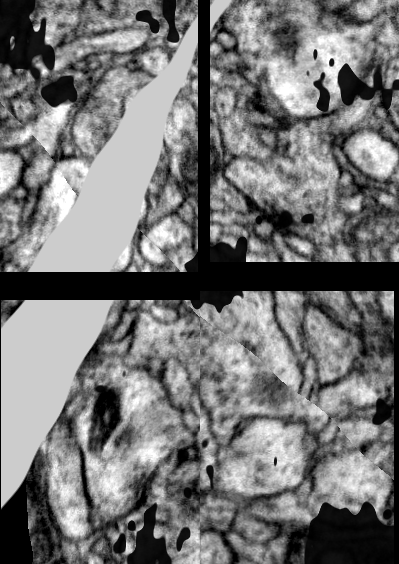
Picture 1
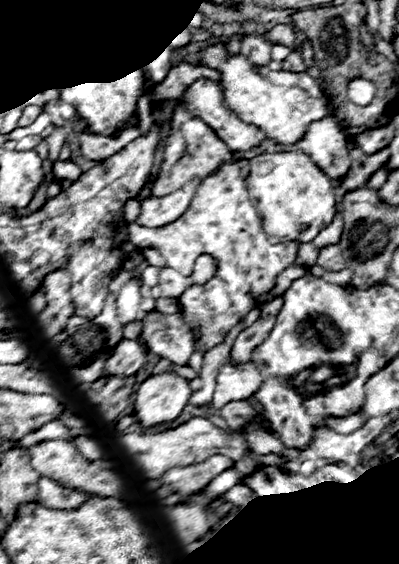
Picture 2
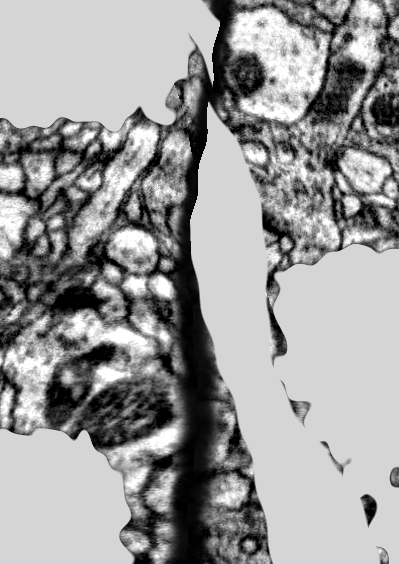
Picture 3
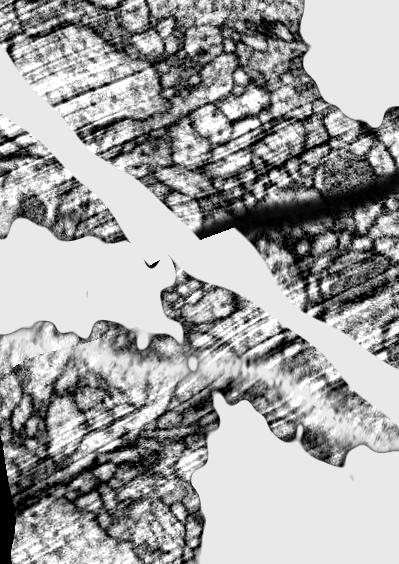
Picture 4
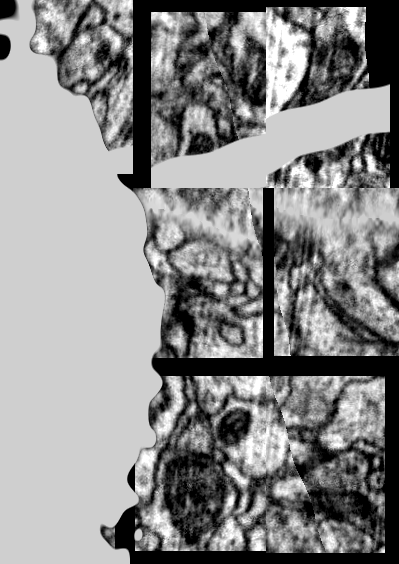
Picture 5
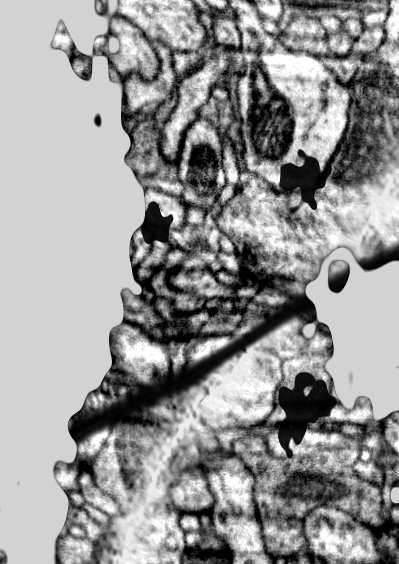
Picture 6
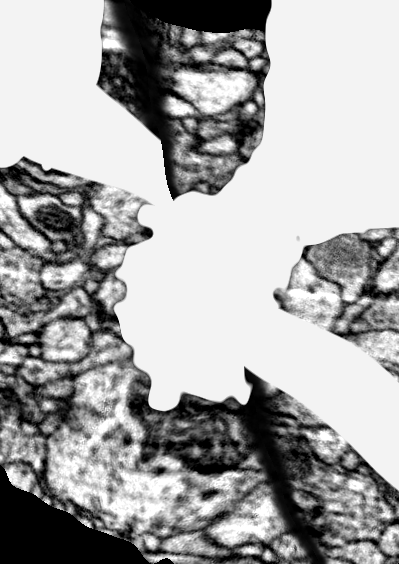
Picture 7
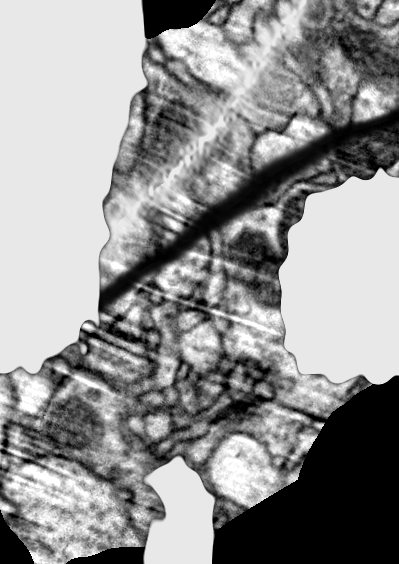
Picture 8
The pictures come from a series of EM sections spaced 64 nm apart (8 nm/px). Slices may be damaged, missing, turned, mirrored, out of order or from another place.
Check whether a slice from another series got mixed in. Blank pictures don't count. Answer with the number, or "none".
4

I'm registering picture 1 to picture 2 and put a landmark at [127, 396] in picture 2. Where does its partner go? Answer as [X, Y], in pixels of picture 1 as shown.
[88, 156]

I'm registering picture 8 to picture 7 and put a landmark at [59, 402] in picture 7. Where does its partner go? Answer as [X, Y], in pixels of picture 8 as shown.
[250, 371]

